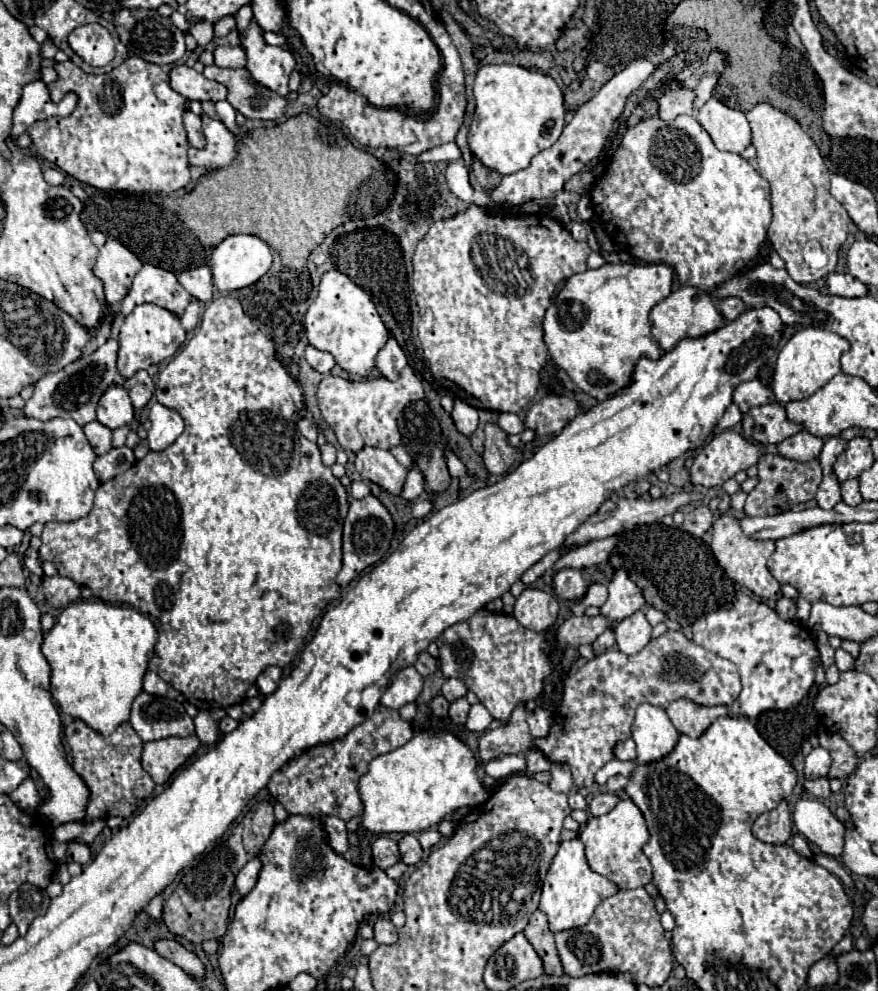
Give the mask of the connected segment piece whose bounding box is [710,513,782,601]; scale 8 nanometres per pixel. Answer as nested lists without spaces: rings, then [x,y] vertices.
[[[730,513],[718,517],[712,525],[712,553],[718,559],[720,567],[726,571],[726,575],[732,581],[738,581],[738,585],[748,587],[754,595],[766,599],[766,601],[776,601],[782,597],[782,585],[772,577],[772,573],[766,567],[766,561],[770,559],[770,555],[774,553],[774,543],[772,541],[756,541],[756,539],[748,539],[738,525],[738,519],[732,517]]]

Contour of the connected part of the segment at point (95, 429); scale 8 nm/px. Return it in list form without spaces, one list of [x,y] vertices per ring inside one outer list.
[[[90,421],[84,425],[84,433],[94,447],[96,455],[104,455],[106,451],[112,449],[112,431],[104,427],[100,421]]]

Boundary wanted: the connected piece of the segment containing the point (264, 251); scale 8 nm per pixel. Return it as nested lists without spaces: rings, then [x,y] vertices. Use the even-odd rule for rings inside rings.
[[[228,235],[220,241],[210,255],[212,283],[220,293],[234,291],[256,283],[272,265],[272,249],[256,235]]]

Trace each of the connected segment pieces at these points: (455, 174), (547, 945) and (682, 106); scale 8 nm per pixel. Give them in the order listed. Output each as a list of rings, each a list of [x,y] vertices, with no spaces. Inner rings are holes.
[[[454,161],[446,167],[446,183],[452,193],[468,205],[488,205],[498,209],[484,191],[474,191],[470,187],[469,172],[462,161]]]
[[[534,911],[530,917],[530,923],[524,929],[526,939],[532,943],[536,953],[544,961],[544,973],[548,975],[562,975],[562,963],[556,953],[554,945],[554,933],[548,929],[548,917],[542,911]]]
[[[668,81],[670,89],[666,93],[660,93],[660,91],[650,91],[648,95],[652,95],[654,99],[658,99],[658,115],[664,119],[664,121],[672,121],[676,115],[692,115],[694,113],[694,107],[692,107],[692,101],[694,101],[694,93],[690,89],[678,89],[676,87],[676,81]]]

